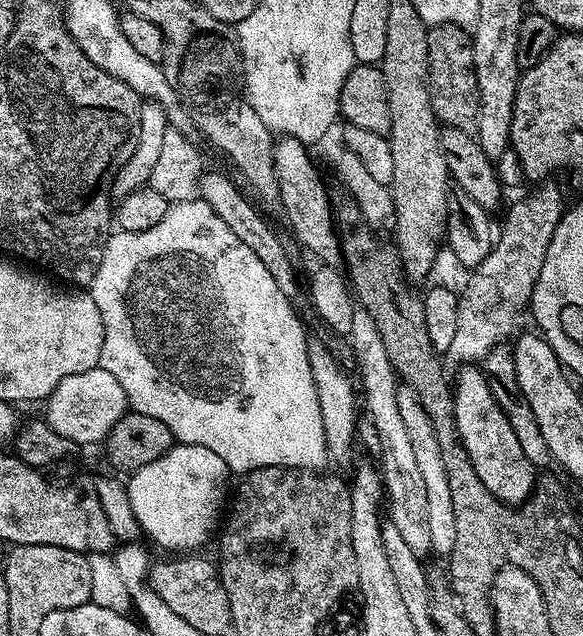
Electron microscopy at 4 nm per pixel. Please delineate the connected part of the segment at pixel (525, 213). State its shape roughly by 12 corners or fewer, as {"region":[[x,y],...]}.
{"region":[[541,184],[460,291],[451,351],[477,364],[530,309],[563,213]]}

